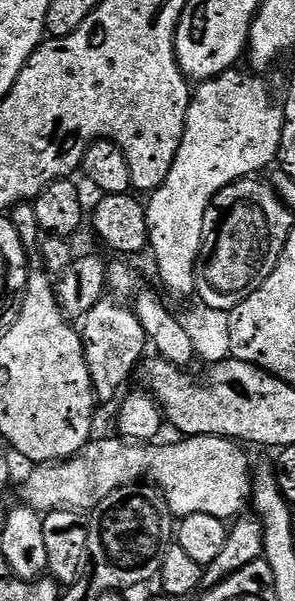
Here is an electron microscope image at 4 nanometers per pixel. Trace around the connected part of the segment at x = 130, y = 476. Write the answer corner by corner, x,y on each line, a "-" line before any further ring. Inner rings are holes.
214,435
181,437
176,440
178,443
166,447
116,438
94,438
78,455
61,463
34,466
21,487
20,502
38,513
62,509
85,513
97,507
117,487
148,480
167,501
170,516
207,513
207,517
233,521
242,514
241,509
251,495
249,463
242,444

